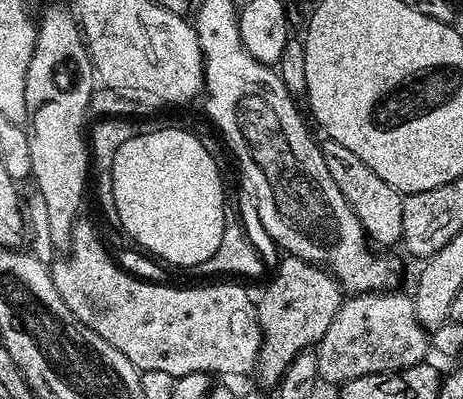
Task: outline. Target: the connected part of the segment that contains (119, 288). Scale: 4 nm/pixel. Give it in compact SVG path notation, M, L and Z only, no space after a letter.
M76 222L70 248L64 254L68 255L55 264L52 262L49 267L53 285L57 285L57 293L61 293L61 301L69 305L69 313L73 313L77 321L89 325L97 337L109 341L109 345L113 345L113 349L117 349L117 353L124 355L140 372L157 369L160 373L176 377L202 371L215 377L250 376L254 372L263 334L259 328L259 312L253 295L251 299L250 293L238 287L235 281L215 281L223 283L215 283L212 287L166 287L163 283L134 279L111 260L94 225L83 222Z

